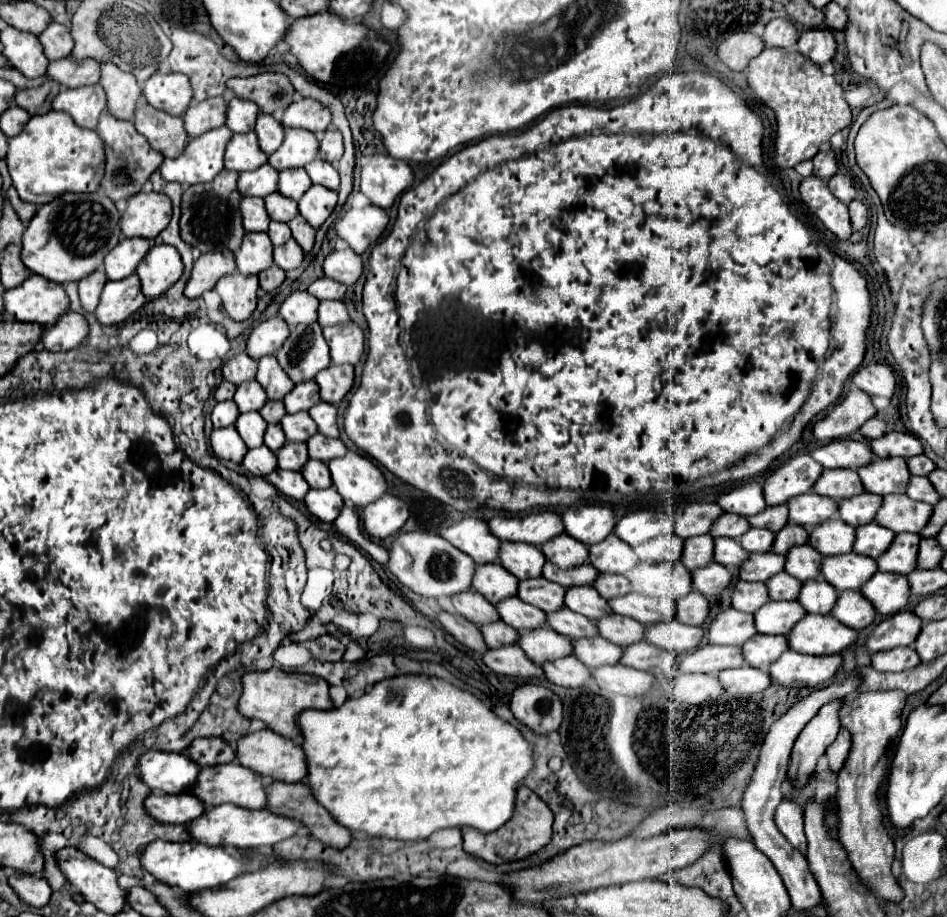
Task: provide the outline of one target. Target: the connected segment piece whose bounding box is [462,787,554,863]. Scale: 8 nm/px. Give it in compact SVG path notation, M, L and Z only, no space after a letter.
M520 787L518 795L516 795L514 817L506 825L502 825L496 833L480 833L478 829L472 829L472 827L462 829L464 851L474 857L480 857L488 863L520 861L520 859L526 859L526 857L534 855L536 851L544 849L552 841L552 833L554 833L552 825L554 825L554 813L550 811L550 807L536 793L532 793L532 789Z

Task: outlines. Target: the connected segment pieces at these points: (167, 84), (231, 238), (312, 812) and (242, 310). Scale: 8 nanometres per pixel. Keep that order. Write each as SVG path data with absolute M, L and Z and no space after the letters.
M154 73L144 85L146 101L170 115L184 115L192 101L192 87L182 73Z
M224 169L210 183L192 185L182 195L182 219L180 219L180 235L186 243L198 247L202 253L214 249L230 249L236 251L244 237L244 227L240 219L240 193L236 189L236 171Z
M274 781L268 787L268 805L266 805L266 809L276 813L276 815L300 819L308 827L310 835L318 837L322 843L326 843L330 847L344 849L352 841L352 831L334 821L334 817L316 801L316 797L312 795L312 791L310 791L310 787L306 783L282 783L282 781Z
M242 273L224 275L216 287L218 295L222 297L222 307L234 321L244 321L256 309L256 291L258 291L258 277L244 277Z

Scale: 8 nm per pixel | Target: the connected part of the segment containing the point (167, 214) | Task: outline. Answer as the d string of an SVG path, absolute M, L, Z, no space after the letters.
M138 193L128 199L128 207L120 217L124 237L154 239L168 227L172 217L170 199L164 193Z

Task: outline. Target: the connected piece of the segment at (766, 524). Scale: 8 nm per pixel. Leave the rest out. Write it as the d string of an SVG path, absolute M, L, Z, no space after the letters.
M786 505L766 507L764 511L748 517L748 523L752 527L764 527L764 529L770 529L772 533L778 533L788 523L788 507Z

